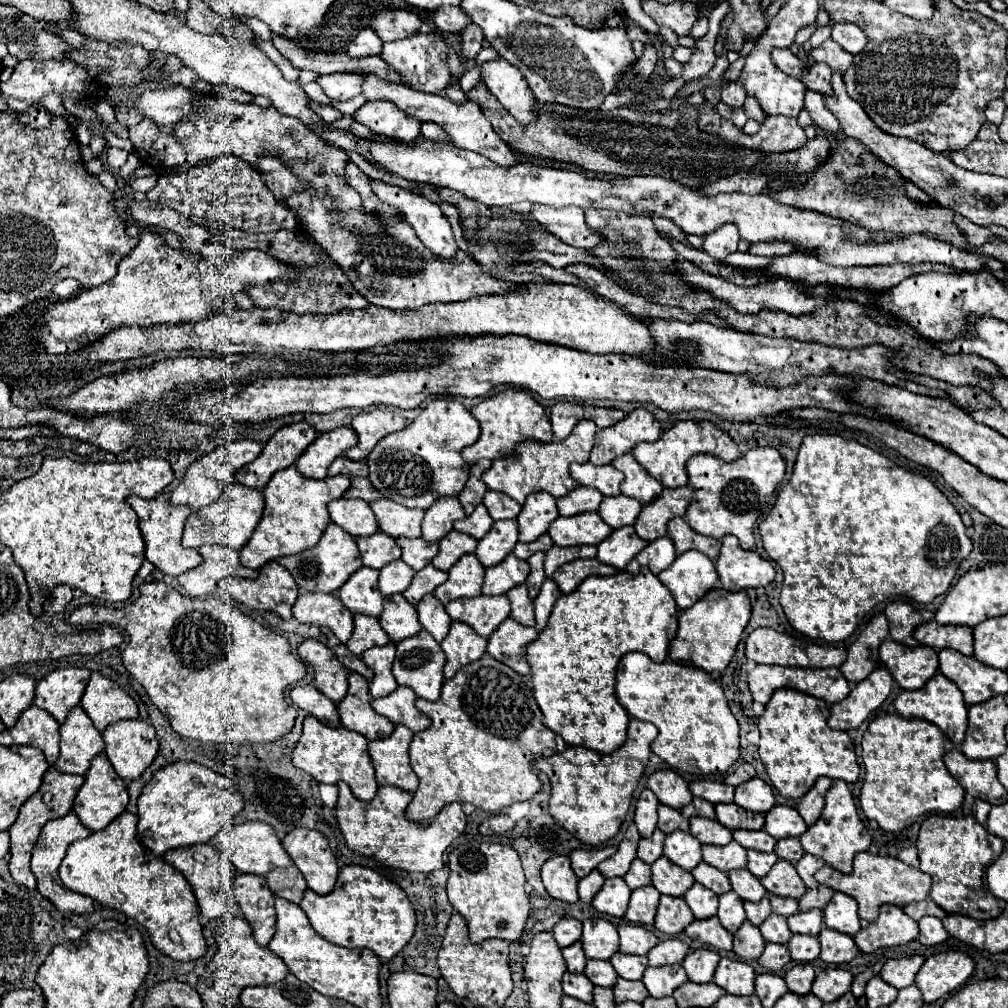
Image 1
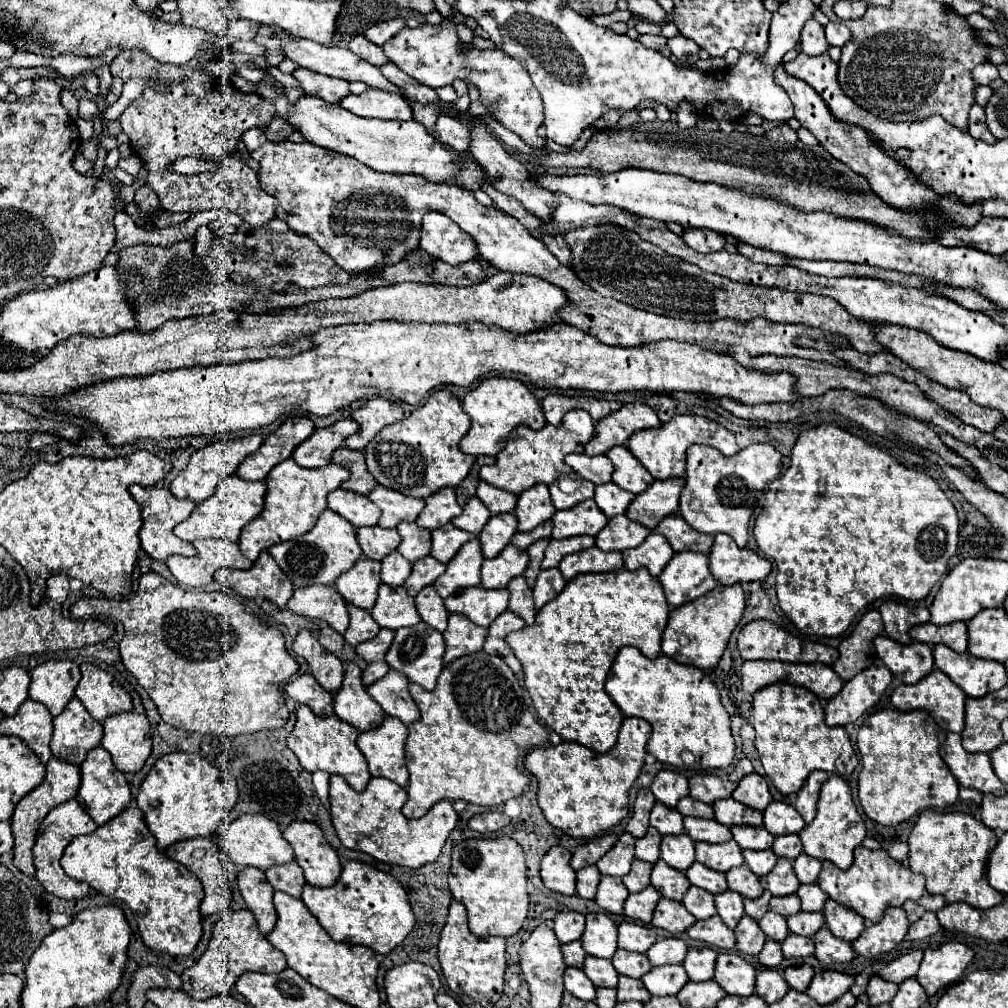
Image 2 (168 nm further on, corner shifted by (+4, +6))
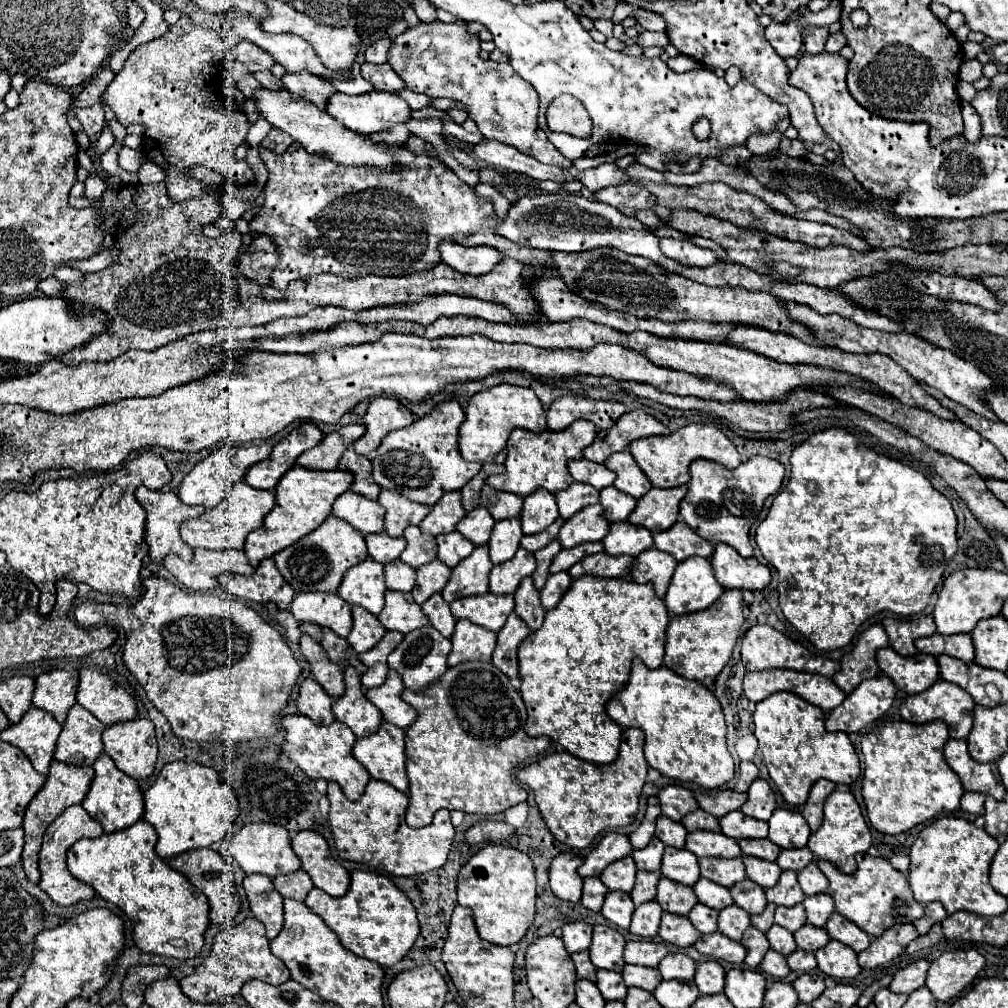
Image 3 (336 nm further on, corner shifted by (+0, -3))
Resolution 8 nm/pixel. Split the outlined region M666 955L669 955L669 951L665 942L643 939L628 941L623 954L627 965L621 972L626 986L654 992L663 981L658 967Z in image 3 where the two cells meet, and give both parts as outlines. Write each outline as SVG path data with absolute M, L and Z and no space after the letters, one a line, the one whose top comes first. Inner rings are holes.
M643 939L628 941L623 954L625 963L651 968L658 968L666 955L669 955L669 951L665 942L656 943Z
M627 964L621 972L628 987L637 987L640 990L654 992L663 981L658 968L641 967Z

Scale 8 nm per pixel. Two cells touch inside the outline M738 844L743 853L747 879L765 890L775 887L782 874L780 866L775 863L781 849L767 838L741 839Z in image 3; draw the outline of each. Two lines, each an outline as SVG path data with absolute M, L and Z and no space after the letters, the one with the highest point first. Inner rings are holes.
M767 838L741 839L738 840L738 844L740 844L743 856L757 857L770 862L776 862L781 850Z
M742 856L745 865L747 879L752 880L760 888L768 890L775 887L782 870L775 862L763 861L757 857Z

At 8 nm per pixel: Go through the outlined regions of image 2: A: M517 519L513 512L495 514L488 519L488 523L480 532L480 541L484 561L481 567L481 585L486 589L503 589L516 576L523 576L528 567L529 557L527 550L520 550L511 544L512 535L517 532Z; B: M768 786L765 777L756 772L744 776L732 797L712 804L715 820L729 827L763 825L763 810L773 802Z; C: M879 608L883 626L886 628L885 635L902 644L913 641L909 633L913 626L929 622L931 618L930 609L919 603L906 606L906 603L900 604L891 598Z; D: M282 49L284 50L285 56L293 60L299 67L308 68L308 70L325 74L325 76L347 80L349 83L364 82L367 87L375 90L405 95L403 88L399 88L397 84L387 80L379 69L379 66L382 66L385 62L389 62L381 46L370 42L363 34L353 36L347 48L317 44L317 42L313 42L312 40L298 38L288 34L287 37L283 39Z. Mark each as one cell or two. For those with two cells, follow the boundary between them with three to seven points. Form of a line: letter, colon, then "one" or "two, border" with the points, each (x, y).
A: two, border (510, 543), (494, 557), (484, 559)
B: two, border (730, 797), (746, 805), (762, 812)
C: one
D: two, border (348, 47), (353, 53), (378, 67)

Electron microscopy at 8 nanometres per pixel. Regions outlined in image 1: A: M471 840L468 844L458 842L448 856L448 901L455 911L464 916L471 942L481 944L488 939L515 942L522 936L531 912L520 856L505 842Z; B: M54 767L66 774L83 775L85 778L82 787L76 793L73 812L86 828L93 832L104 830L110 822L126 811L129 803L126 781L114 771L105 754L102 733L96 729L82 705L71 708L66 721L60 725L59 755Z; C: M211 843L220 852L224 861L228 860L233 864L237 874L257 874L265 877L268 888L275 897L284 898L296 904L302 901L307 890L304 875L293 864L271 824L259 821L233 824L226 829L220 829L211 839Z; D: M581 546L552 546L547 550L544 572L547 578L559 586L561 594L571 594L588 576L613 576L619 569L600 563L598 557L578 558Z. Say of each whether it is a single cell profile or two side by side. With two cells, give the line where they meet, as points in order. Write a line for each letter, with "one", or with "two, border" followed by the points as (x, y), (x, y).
A: one
B: two, border (104, 753), (99, 753), (91, 761), (84, 775)
C: two, border (292, 863), (285, 867), (272, 869), (265, 877)
D: two, border (577, 559), (564, 563), (551, 577)

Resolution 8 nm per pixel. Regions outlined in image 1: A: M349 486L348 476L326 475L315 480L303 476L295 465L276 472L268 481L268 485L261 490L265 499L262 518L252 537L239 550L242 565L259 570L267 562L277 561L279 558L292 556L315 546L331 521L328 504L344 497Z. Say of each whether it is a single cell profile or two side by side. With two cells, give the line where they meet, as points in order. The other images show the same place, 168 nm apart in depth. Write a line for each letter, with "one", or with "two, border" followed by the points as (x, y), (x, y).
A: one

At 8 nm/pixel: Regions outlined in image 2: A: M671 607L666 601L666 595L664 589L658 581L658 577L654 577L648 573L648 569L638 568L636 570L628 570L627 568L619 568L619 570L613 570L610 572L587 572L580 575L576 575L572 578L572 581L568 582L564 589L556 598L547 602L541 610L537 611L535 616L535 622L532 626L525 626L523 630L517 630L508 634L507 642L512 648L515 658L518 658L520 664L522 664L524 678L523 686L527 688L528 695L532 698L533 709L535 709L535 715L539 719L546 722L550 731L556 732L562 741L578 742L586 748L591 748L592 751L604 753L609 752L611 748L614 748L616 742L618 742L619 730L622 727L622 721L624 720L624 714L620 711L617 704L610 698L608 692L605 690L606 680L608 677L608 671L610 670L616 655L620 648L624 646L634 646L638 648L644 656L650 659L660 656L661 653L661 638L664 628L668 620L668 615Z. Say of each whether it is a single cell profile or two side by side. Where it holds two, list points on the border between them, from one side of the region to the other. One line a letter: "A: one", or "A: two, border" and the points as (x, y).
A: one

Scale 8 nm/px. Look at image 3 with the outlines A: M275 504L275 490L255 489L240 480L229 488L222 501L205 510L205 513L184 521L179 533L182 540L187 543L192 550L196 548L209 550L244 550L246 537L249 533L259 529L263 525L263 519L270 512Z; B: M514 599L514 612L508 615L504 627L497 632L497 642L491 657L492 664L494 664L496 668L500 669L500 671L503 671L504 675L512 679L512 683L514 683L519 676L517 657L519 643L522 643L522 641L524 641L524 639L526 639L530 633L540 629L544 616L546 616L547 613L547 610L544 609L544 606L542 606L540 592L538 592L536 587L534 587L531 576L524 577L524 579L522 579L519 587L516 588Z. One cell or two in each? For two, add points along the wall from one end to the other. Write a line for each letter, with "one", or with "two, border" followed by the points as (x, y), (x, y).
A: one
B: two, border (515, 611), (515, 614), (532, 632)

